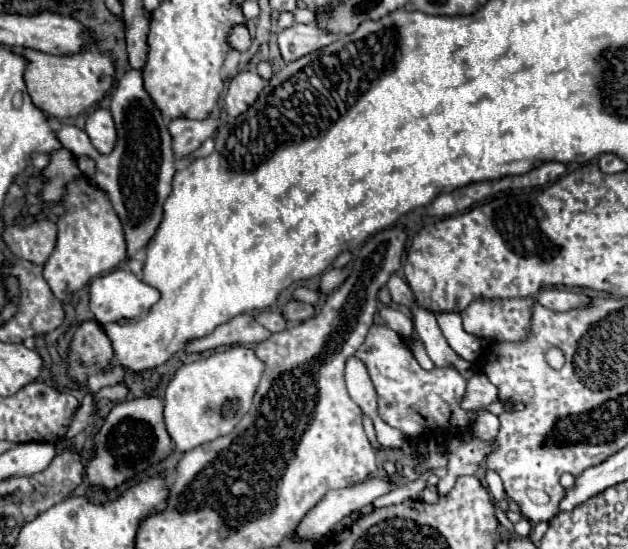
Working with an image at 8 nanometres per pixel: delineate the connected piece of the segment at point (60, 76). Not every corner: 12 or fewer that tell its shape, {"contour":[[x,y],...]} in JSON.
{"contour":[[24,50],[24,82],[46,116],[70,118],[114,82],[106,54]]}

